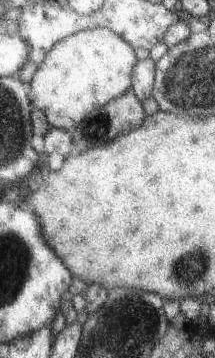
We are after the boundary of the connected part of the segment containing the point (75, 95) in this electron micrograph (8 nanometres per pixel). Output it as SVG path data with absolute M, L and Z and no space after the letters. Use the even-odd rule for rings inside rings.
M93 28L72 33L45 53L29 81L31 104L40 109L50 128L71 129L93 108L114 100L131 85L131 69L138 61L135 50L109 29Z

